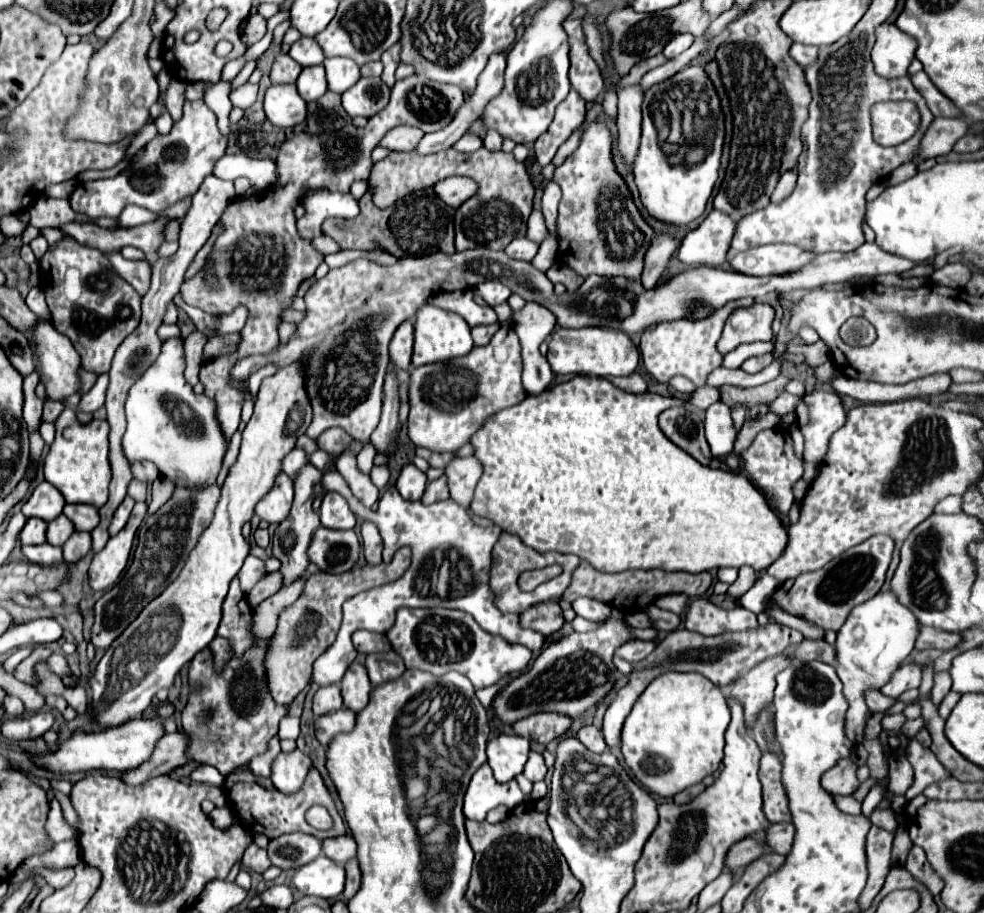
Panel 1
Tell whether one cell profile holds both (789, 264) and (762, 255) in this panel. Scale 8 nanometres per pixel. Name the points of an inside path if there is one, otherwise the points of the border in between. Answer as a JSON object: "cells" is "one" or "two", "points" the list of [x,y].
{"cells":"one","points":[[776,258]]}

